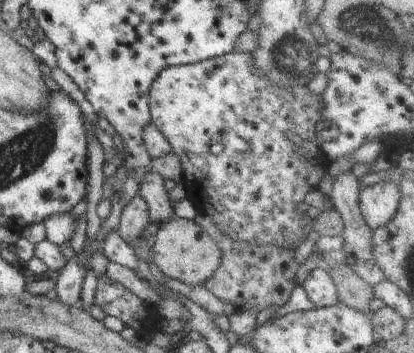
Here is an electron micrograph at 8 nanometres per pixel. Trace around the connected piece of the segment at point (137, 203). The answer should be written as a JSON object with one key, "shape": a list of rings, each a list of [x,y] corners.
{"shape":[[[137,193],[137,196],[127,202],[123,208],[117,234],[121,236],[121,240],[125,244],[129,245],[131,240],[142,238],[141,234],[150,223],[148,206],[145,204],[145,200],[141,198],[141,194]]]}

